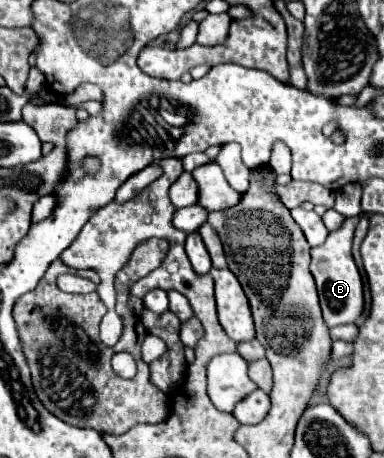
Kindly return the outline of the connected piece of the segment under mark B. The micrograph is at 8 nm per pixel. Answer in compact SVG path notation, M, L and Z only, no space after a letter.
M352 217L344 221L344 225L332 233L328 233L324 245L312 247L312 263L310 263L310 273L316 279L318 295L320 295L320 305L324 313L326 325L332 329L336 325L346 325L354 323L364 309L364 291L362 291L362 277L358 273L358 267L352 259L350 247L352 247L352 235L354 227L358 223L358 217Z

